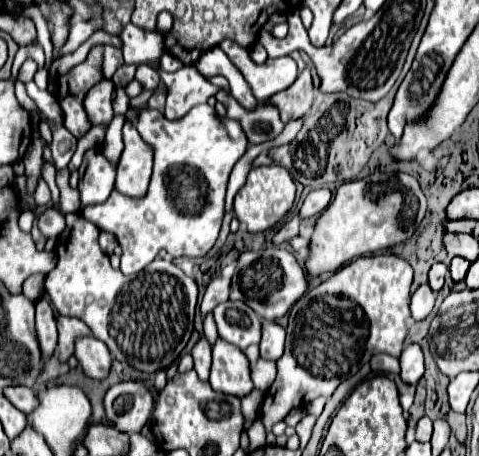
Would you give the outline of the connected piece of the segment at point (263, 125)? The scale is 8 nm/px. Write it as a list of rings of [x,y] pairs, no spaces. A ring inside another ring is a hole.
[[[220,90],[215,95],[217,101],[227,105],[227,117],[237,119],[247,133],[249,143],[265,143],[283,131],[279,111],[273,105],[257,105],[255,111],[245,111],[231,95]]]

